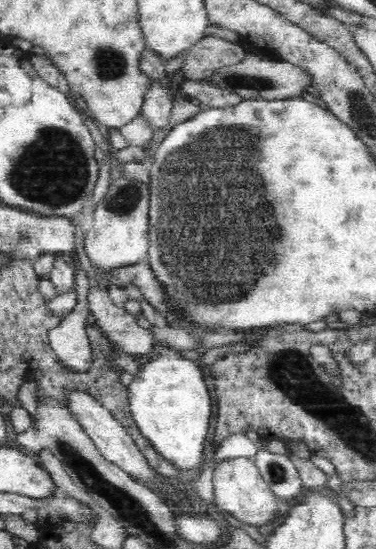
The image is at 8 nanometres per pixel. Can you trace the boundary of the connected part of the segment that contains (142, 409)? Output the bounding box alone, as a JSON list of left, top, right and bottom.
[127,341,212,469]

